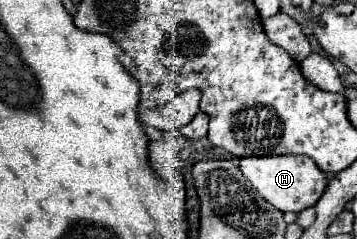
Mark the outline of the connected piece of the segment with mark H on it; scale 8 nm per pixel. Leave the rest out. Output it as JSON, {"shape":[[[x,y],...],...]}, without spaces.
{"shape":[[[263,156],[263,158],[239,158],[239,168],[245,178],[257,188],[257,192],[281,212],[301,212],[315,206],[325,192],[325,172],[309,160],[309,156]]]}

